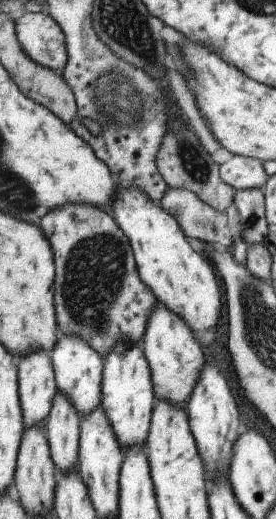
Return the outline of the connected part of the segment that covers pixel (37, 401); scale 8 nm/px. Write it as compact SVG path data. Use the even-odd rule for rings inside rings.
M33 351L16 362L23 427L41 427L49 417L58 392L51 358L43 351Z

